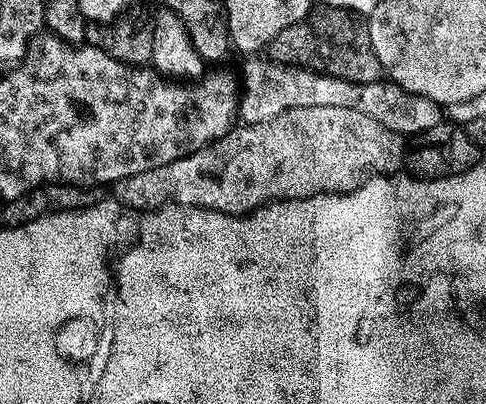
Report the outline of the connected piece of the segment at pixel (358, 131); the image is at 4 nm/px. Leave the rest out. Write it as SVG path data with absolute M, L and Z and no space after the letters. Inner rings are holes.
M311 105L299 109L287 109L270 119L264 119L258 123L247 123L234 126L226 135L219 137L214 143L208 143L195 153L183 157L179 161L171 161L167 165L159 165L159 169L143 169L143 173L135 173L131 177L123 177L112 184L111 190L115 198L121 202L120 206L132 209L134 212L155 211L159 207L176 205L179 207L202 207L208 211L218 211L228 215L247 215L266 203L275 203L283 199L306 199L312 195L340 195L347 191L354 191L367 179L375 175L387 175L396 172L396 167L402 164L407 150L407 143L397 132L379 125L375 117L367 117L367 113L359 113L359 109L347 109L339 105Z

